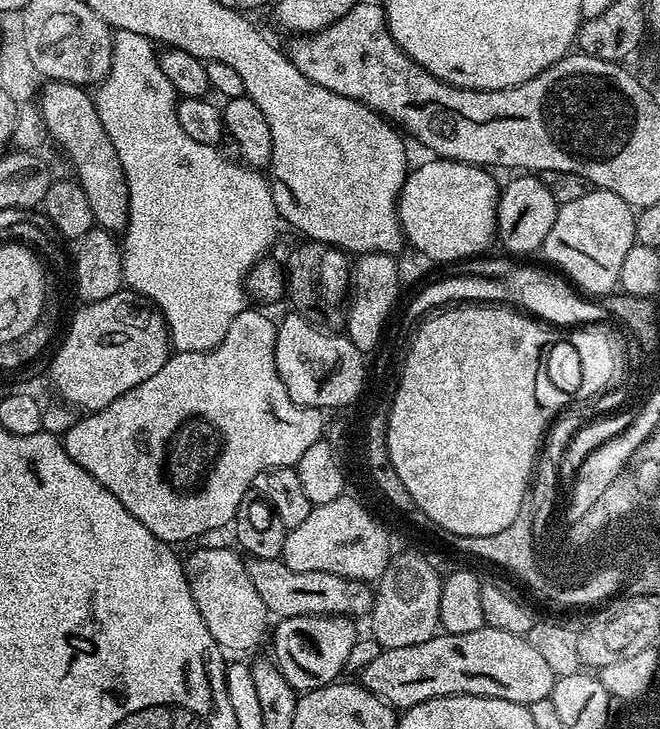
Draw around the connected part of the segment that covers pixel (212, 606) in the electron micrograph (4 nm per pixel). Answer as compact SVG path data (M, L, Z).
M200 548L184 564L184 573L190 586L190 594L198 606L198 614L202 614L202 622L206 622L206 630L220 644L221 649L232 652L248 652L269 631L270 613L262 602L258 590L254 590L254 582L250 582L250 574L245 561L235 551L228 548Z

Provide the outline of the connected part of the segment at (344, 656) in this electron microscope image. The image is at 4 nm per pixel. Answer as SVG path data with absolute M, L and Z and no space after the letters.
M285 616L271 633L274 663L286 682L303 694L312 688L325 688L345 671L358 632L357 621L346 616Z

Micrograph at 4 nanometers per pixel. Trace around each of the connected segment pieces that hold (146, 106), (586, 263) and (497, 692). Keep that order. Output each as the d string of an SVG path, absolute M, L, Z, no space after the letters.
M116 30L112 34L112 68L105 80L101 80L94 92L98 118L102 118L102 126L106 126L106 134L118 154L118 162L122 162L122 170L126 174L128 187L128 226L122 233L121 266L124 268L123 283L137 296L154 305L170 333L170 344L176 352L208 352L216 348L226 338L226 330L230 330L230 322L238 318L238 314L246 307L246 281L248 272L254 265L269 255L268 247L276 240L276 231L282 228L282 221L276 212L272 186L264 180L259 171L253 170L243 163L232 163L223 157L219 147L202 145L194 142L179 125L176 117L178 97L172 89L171 82L160 69L158 52L153 41L147 40L142 34L134 34L130 30Z
M596 188L582 194L582 198L575 202L566 202L557 207L554 226L550 226L550 234L546 234L542 256L581 293L601 298L619 285L622 261L635 243L636 212L622 202L618 194Z
M487 626L470 630L470 634L437 634L429 641L397 649L383 649L374 662L358 672L359 683L381 696L393 709L413 708L439 696L485 696L515 704L530 705L542 698L551 697L556 685L554 670L530 646L527 638L518 634L506 634L506 630L494 630Z

